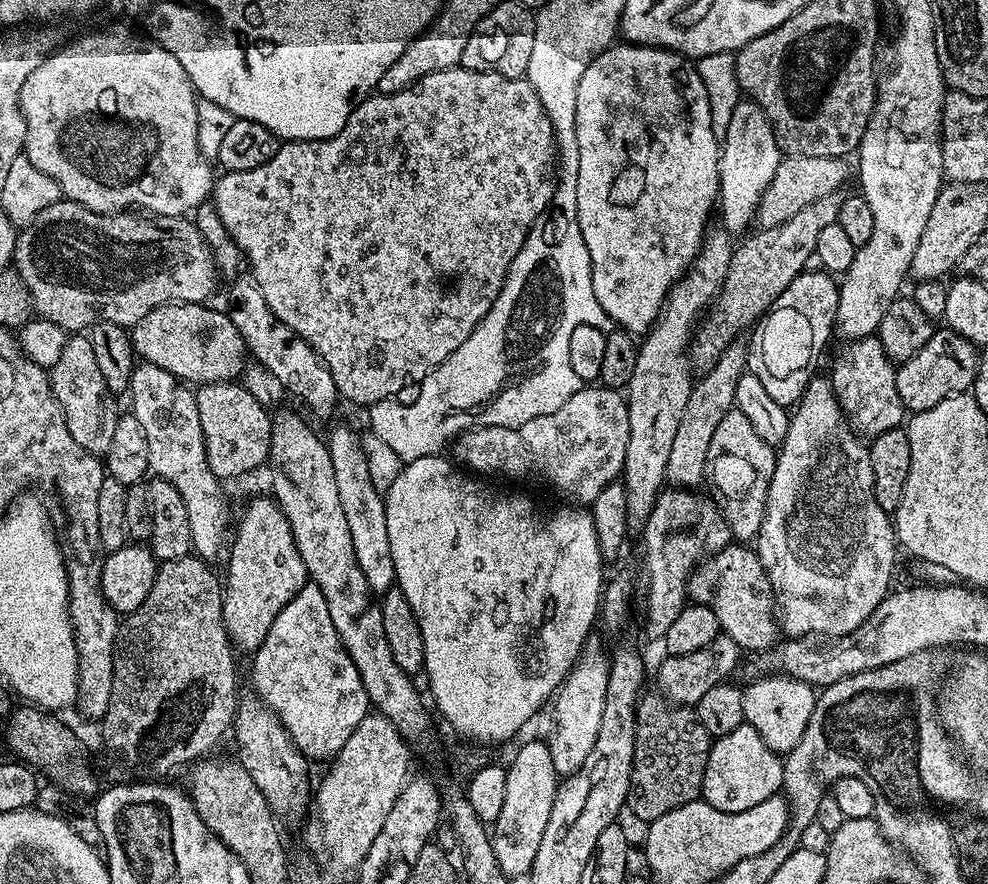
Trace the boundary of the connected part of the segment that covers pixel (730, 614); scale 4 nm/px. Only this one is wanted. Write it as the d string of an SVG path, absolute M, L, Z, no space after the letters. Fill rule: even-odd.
M732 542L719 550L713 551L697 567L688 580L688 600L693 604L706 606L706 610L714 610L714 618L718 618L721 633L729 636L745 653L759 654L768 651L769 648L776 647L778 643L776 616L772 611L775 608L777 611L778 600L772 591L770 578L762 566L760 557L756 555L751 547Z

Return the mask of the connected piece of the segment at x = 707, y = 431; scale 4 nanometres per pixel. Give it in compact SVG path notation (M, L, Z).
M737 338L714 362L712 368L703 373L704 376L695 381L690 399L686 401L686 410L682 410L682 422L674 433L674 442L670 445L668 459L667 483L679 486L684 490L692 490L695 484L704 484L706 477L706 454L710 450L710 438L714 438L714 430L718 430L718 422L727 412L733 411L736 402L738 378L742 378L748 367L748 344Z

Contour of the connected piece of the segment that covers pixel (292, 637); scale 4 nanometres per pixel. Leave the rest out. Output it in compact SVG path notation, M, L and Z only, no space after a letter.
M304 584L296 597L278 614L278 618L274 618L270 634L266 634L262 646L256 649L251 660L255 695L280 719L301 756L309 761L327 761L335 757L342 746L346 746L350 734L358 730L358 722L370 714L366 686L362 686L362 678L358 678L358 670L354 662L350 662L350 654L346 654L338 638L338 630L334 630L334 622L330 622L326 598L322 598L322 590L318 590L316 584Z

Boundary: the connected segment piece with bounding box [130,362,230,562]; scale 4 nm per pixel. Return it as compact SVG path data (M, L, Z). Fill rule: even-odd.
M137 363L132 369L132 383L130 385L130 397L132 396L131 415L142 422L142 430L146 434L146 447L150 450L150 462L148 463L153 477L170 482L178 494L182 494L182 502L186 502L186 514L190 517L190 538L192 539L192 551L205 562L223 553L226 548L224 535L229 535L230 520L228 524L228 500L224 497L225 485L210 470L206 458L206 446L202 438L202 422L198 422L198 406L196 405L195 391L189 385L176 379L174 374L162 370L153 364Z

